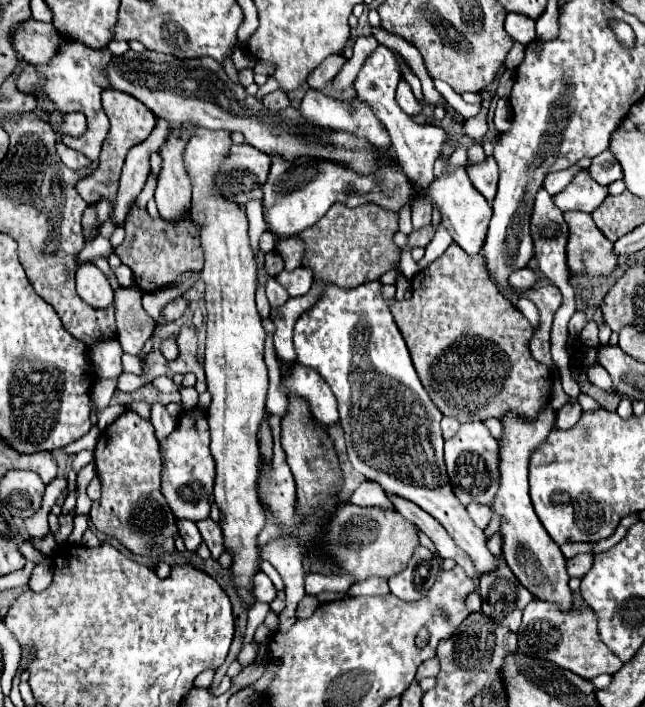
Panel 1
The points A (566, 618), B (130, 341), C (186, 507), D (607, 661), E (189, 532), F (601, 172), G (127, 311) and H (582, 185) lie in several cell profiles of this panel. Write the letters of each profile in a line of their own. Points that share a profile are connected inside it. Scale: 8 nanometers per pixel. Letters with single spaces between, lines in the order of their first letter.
A D
B G
C
E
F
H

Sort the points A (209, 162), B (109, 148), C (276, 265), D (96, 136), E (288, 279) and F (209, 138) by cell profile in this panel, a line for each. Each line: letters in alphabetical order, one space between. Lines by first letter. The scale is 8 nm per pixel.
A F
B
C
D
E

